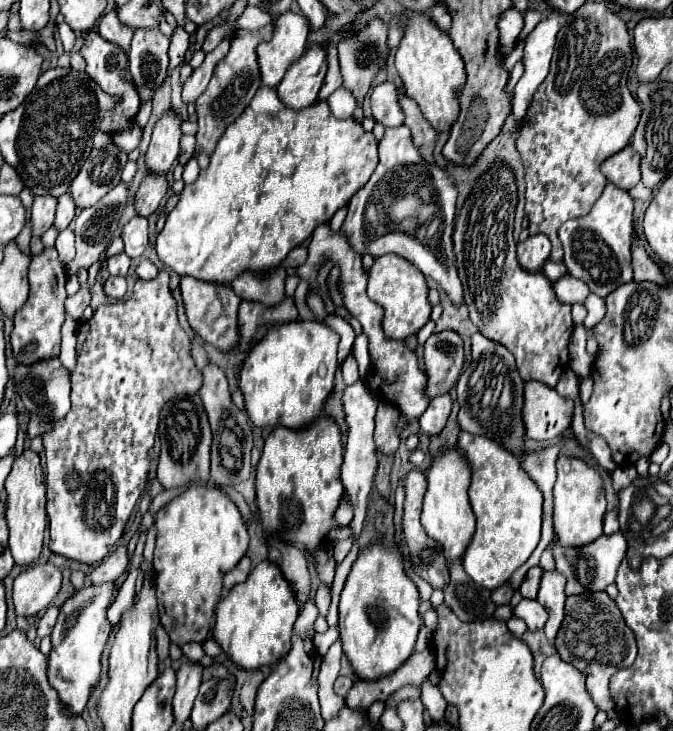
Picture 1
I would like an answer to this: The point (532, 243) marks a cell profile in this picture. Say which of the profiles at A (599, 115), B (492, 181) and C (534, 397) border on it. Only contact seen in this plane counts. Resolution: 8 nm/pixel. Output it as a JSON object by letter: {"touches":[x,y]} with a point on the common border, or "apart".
{"A":{"touches":[548,239]},"B":{"touches":[520,264]},"C":"apart"}

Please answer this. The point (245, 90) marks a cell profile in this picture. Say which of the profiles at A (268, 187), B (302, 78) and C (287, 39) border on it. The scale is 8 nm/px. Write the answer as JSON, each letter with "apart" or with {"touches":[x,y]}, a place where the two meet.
{"A":{"touches":[234,120]},"B":"apart","C":{"touches":[256,53]}}

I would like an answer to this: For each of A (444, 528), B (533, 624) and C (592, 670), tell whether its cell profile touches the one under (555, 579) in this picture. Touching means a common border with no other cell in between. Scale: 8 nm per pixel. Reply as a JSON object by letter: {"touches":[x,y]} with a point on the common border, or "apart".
{"A":"apart","B":{"touches":[544,609]},"C":{"touches":[561,621]}}

